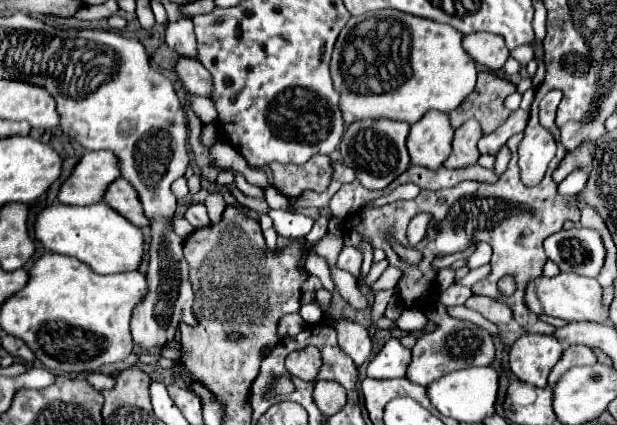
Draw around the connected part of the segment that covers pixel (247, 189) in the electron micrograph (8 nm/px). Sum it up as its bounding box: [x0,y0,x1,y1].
[235,174,263,198]

